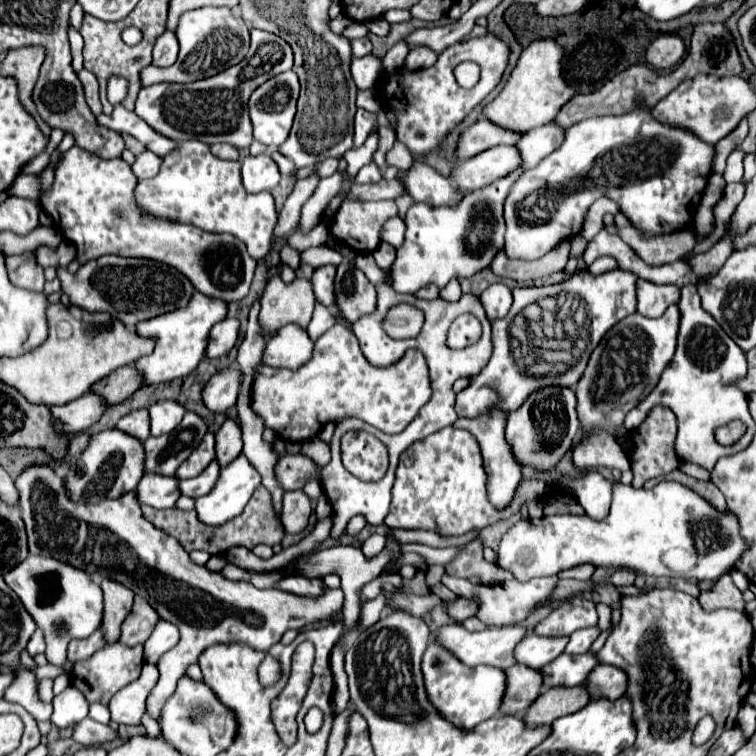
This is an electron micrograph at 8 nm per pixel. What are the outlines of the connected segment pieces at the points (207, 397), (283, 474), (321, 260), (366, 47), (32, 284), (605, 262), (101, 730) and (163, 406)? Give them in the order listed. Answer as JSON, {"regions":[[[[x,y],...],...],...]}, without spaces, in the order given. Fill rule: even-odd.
{"regions":[[[[225,368],[217,372],[203,388],[203,404],[211,412],[225,412],[237,404],[237,394],[241,386],[241,372],[237,368]]],[[[285,454],[277,460],[275,478],[283,490],[297,490],[303,488],[305,482],[317,480],[319,470],[315,462],[303,454]]],[[[328,246],[308,248],[301,252],[300,257],[301,264],[308,264],[313,268],[327,264],[337,267],[342,261],[346,260],[340,252]]],[[[365,36],[365,38],[355,38],[355,40],[351,40],[351,50],[353,50],[353,56],[357,56],[357,58],[367,56],[367,54],[371,52],[371,42],[369,42],[369,38]]],[[[33,252],[9,256],[7,272],[9,272],[9,280],[15,286],[27,288],[33,292],[43,292],[43,284],[45,284],[43,266],[37,266],[37,262],[33,262]]],[[[601,256],[601,258],[597,258],[597,260],[589,266],[589,272],[591,272],[591,274],[603,274],[603,272],[613,270],[615,266],[617,266],[617,260],[615,260],[615,258],[611,258],[611,256]]],[[[85,718],[79,724],[75,724],[75,730],[73,730],[73,740],[79,742],[81,746],[101,746],[105,742],[113,742],[117,736],[119,736],[117,730],[113,730],[111,726],[99,724],[91,718]]],[[[161,400],[149,406],[151,416],[151,436],[161,436],[171,432],[183,420],[185,408],[173,400]]]]}

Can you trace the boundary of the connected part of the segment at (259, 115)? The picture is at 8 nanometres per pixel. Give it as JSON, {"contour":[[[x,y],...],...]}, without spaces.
{"contour":[[[293,70],[281,72],[275,78],[269,78],[265,84],[261,84],[249,98],[249,116],[253,124],[253,138],[265,146],[281,146],[291,130],[293,116],[295,116],[295,104],[299,96],[299,78]]]}

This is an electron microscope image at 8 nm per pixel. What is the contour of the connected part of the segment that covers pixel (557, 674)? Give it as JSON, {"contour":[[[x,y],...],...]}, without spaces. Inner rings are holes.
{"contour":[[[561,654],[549,666],[541,668],[543,674],[543,686],[553,688],[553,686],[579,686],[585,682],[587,674],[597,666],[597,658],[593,654],[581,654],[581,656],[569,656]]]}

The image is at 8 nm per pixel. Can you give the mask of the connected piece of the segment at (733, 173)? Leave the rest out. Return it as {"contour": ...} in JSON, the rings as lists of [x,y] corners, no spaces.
{"contour":[[[735,150],[735,152],[729,154],[727,166],[725,166],[725,172],[723,172],[723,180],[727,184],[741,182],[741,178],[743,178],[743,158],[745,158],[745,152],[741,152],[741,150]]]}

